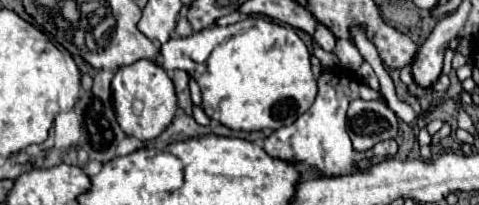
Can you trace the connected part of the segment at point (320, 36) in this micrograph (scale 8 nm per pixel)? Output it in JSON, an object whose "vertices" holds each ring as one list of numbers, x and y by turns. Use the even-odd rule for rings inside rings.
{"vertices":[[318,25,316,33,314,33,314,39,324,51,334,51,334,47,336,47,336,37,330,33,330,29,326,29,322,25]]}

